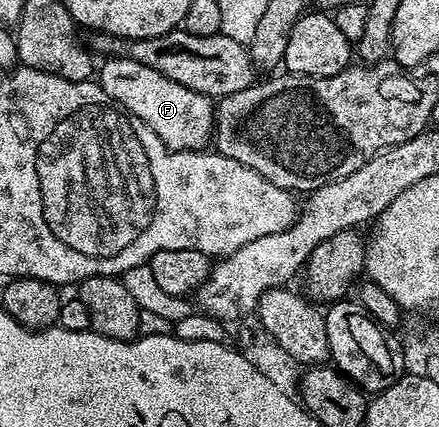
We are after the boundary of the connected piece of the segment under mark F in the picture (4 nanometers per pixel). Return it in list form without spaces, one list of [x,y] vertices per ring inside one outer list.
[[[107,58],[97,72],[97,83],[123,111],[136,116],[173,152],[201,152],[215,134],[215,104],[205,94],[181,86],[167,73],[159,73],[130,58]]]

